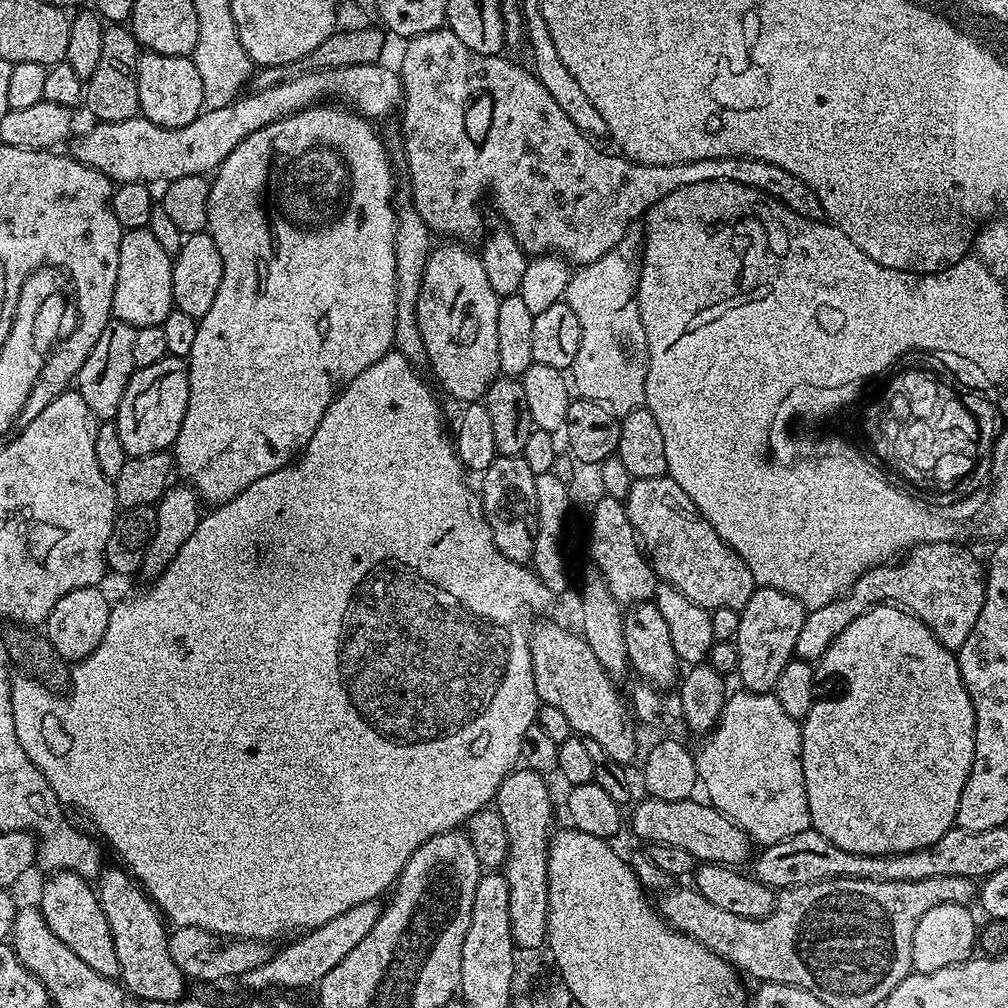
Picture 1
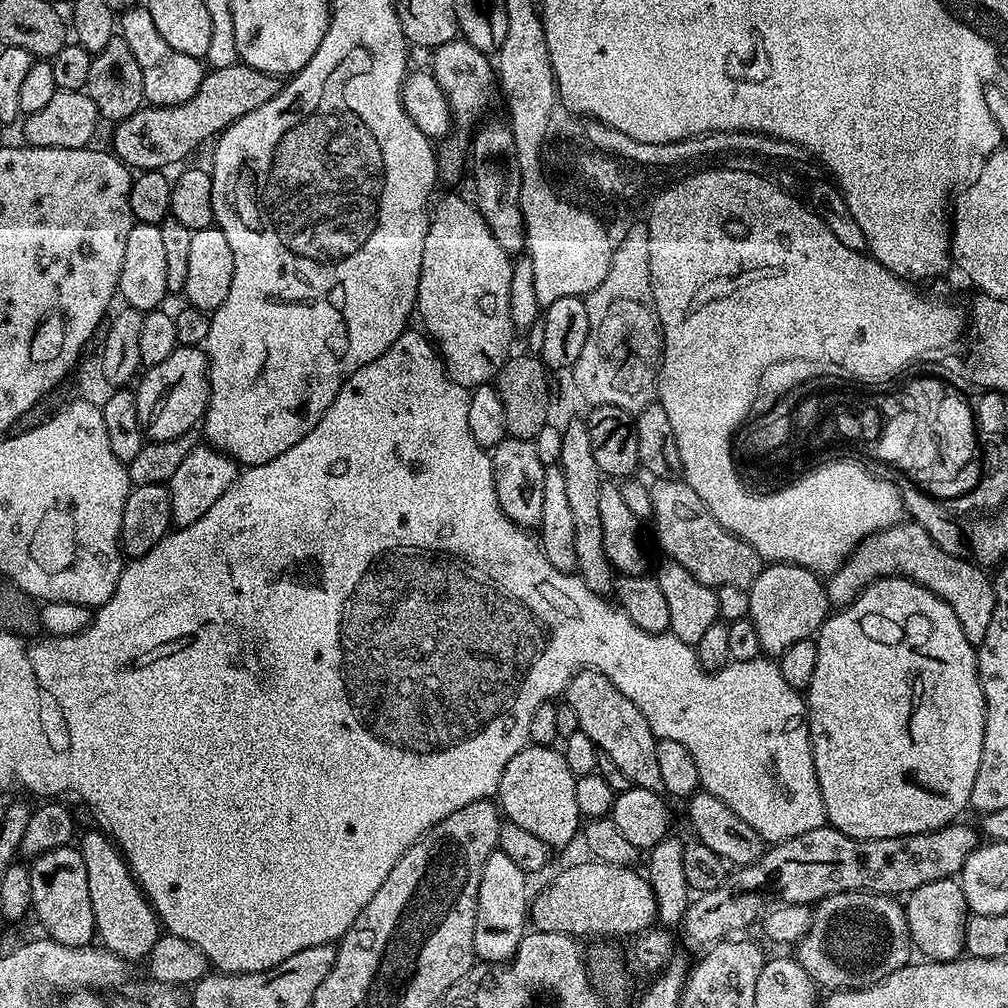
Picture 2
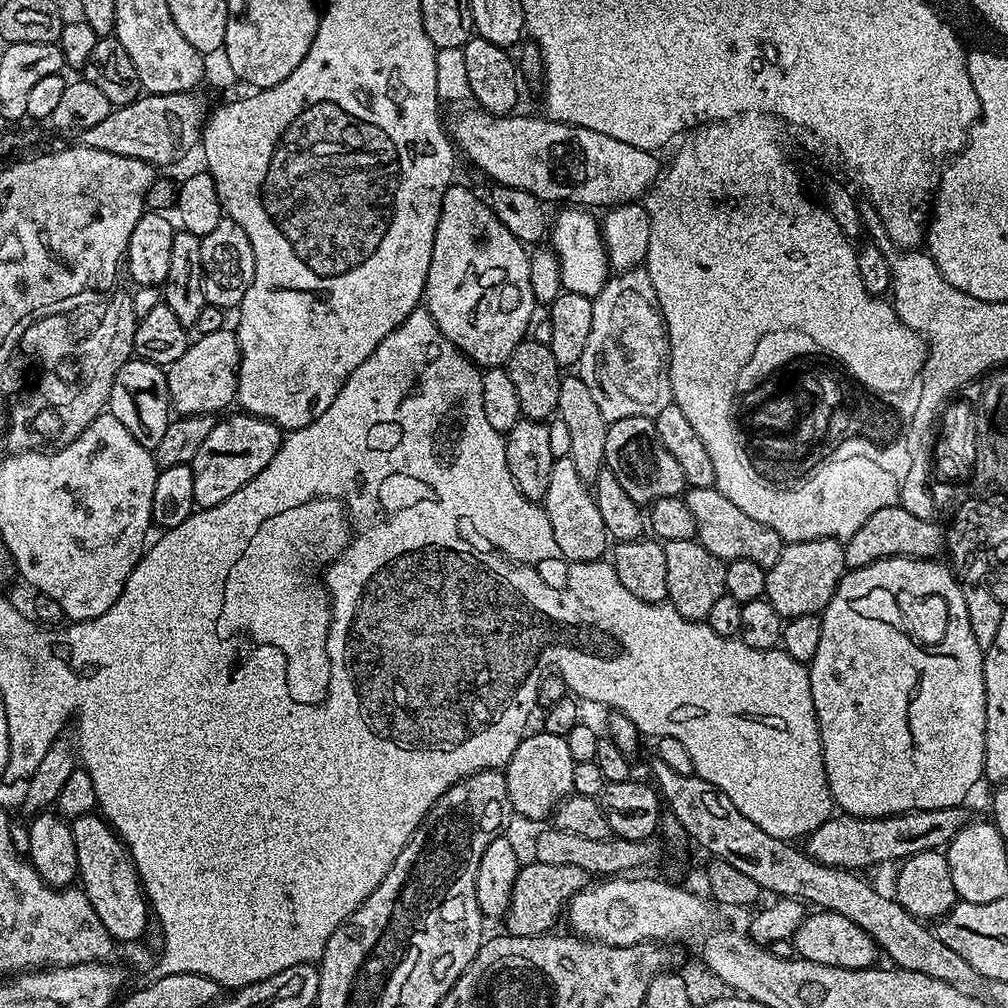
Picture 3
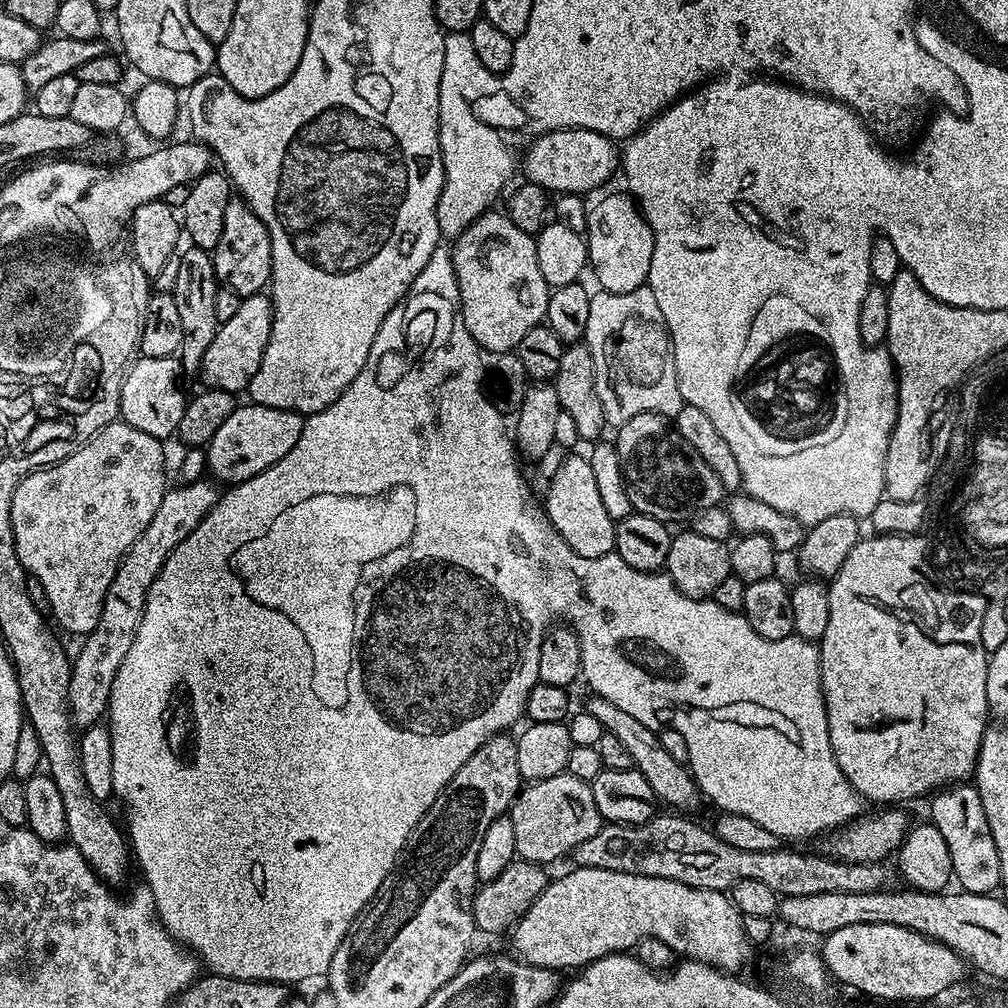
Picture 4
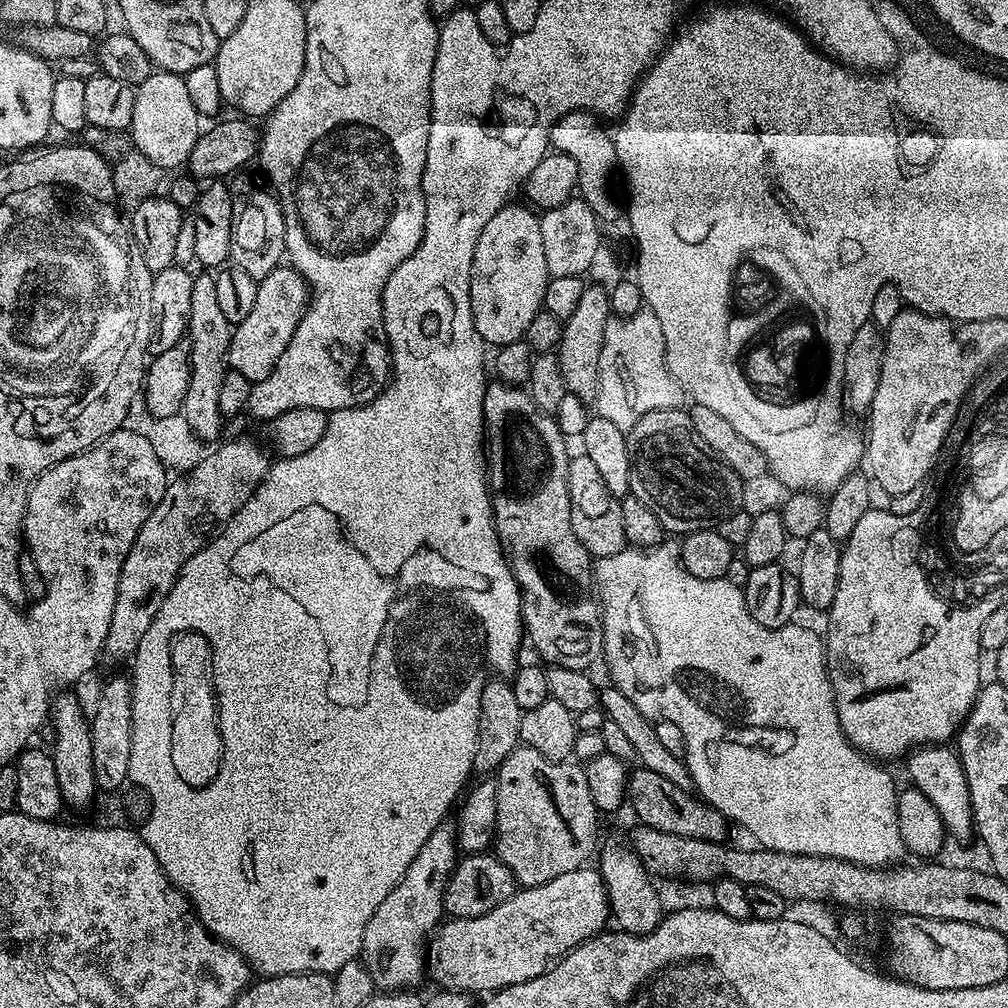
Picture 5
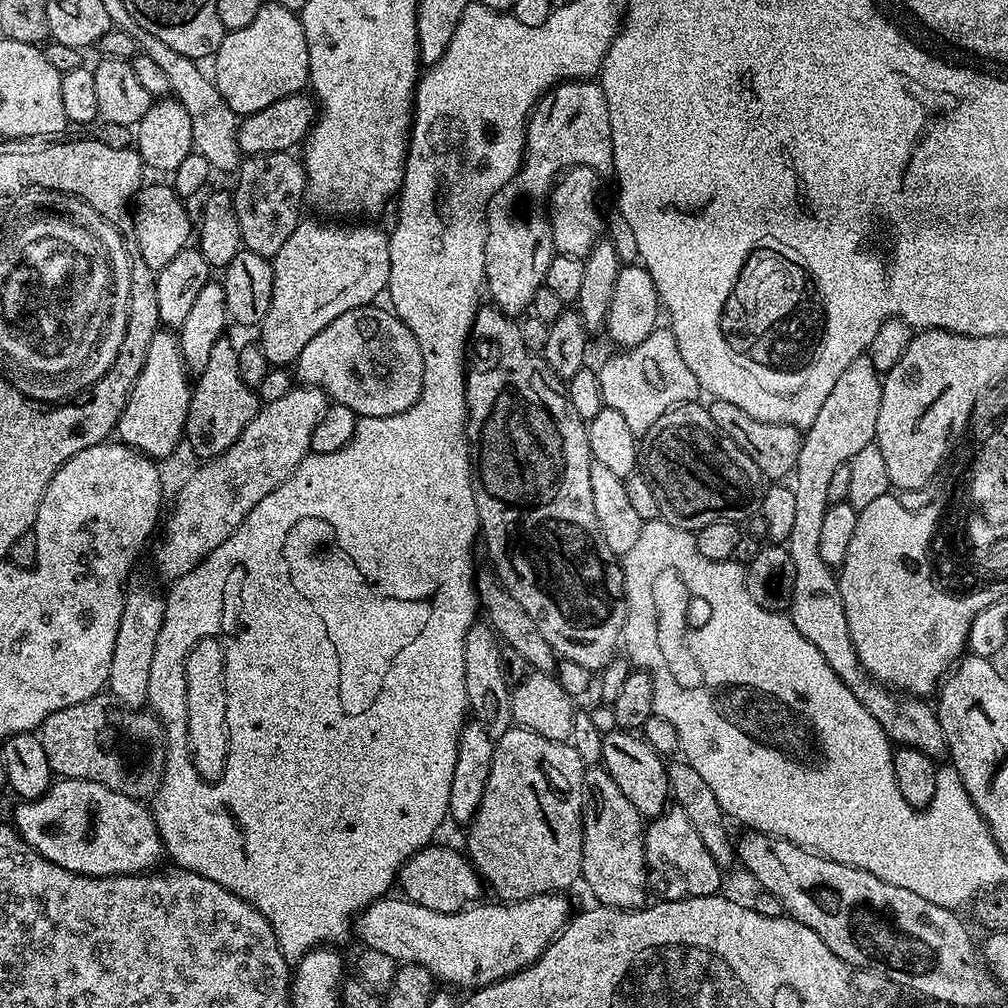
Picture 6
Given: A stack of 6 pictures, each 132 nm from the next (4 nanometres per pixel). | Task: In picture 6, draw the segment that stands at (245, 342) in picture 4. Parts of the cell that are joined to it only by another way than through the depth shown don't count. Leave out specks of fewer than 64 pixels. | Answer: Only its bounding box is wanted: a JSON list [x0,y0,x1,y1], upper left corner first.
[258,219,390,365]

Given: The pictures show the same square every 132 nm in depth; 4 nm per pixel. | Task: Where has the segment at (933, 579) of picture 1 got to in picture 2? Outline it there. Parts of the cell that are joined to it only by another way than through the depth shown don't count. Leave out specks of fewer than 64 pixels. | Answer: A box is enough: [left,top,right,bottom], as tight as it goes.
[825,520,996,646]

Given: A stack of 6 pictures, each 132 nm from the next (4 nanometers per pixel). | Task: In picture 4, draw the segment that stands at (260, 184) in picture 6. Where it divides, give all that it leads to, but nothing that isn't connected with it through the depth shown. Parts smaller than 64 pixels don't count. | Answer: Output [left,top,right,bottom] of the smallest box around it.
[210,198,272,298]

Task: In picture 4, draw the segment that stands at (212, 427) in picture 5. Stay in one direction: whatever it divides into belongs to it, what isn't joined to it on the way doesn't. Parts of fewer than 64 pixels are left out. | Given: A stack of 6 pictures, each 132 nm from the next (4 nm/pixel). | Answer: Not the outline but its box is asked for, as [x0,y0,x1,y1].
[172,246,218,373]

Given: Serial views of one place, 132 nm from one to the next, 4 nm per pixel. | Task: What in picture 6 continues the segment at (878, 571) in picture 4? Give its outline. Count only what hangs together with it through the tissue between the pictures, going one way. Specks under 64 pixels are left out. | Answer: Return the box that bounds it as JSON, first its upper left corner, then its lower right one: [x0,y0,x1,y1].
[838,494,999,698]

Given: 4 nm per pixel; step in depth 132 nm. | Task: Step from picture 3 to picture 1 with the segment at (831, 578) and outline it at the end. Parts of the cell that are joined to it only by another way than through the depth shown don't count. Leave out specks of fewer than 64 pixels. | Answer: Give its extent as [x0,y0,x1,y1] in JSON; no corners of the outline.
[734,587,806,692]

